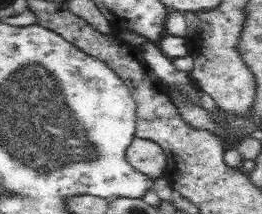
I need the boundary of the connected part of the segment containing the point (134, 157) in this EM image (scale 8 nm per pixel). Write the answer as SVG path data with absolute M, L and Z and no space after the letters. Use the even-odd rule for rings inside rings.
M134 138L125 149L124 157L127 164L145 178L155 179L164 175L165 155L162 153L161 147L150 140Z

